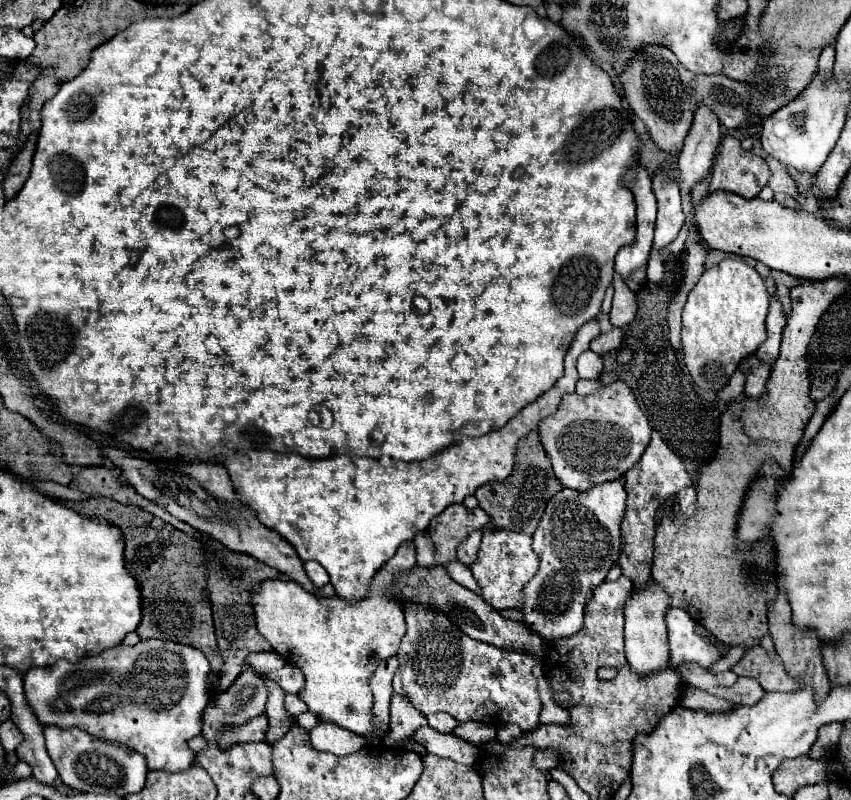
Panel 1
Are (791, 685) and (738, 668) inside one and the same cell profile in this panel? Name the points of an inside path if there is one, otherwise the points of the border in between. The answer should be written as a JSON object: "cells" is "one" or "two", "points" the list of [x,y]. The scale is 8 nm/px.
{"cells":"one","points":[[779,672]]}

